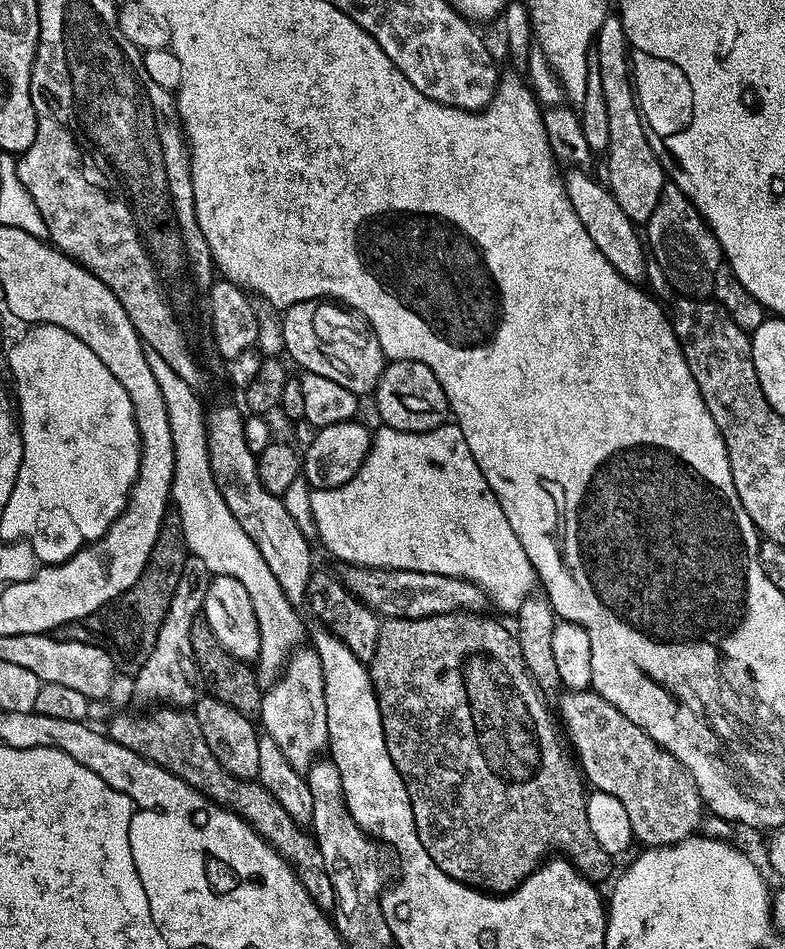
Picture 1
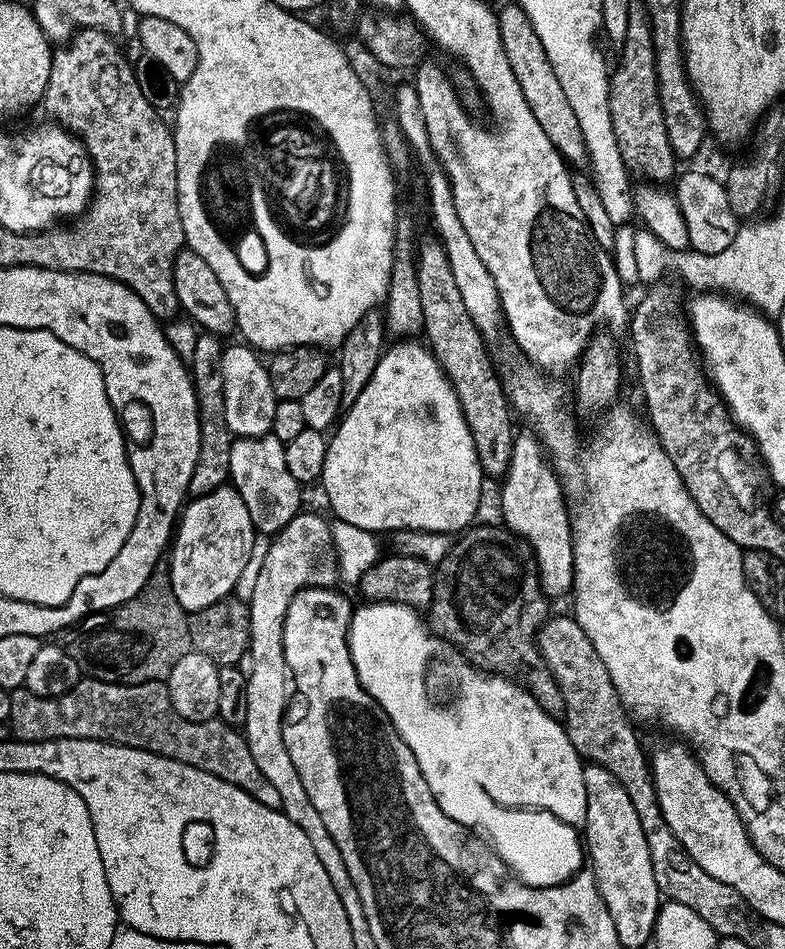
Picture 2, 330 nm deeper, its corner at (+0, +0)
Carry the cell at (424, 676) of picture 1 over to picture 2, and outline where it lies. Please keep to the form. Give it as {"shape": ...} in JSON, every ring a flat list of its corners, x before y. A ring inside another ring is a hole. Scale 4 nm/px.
{"shape":[[480,527,465,531,435,569,430,627,477,669,504,674,509,671,508,664,536,664,536,677,530,685,532,696,546,714,567,717,566,698,538,647,538,633,550,616,550,600,540,587,533,557,507,527]]}

